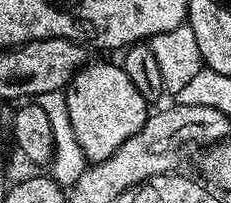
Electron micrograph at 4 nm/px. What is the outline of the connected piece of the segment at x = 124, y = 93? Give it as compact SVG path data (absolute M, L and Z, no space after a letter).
M87 63L86 67L79 70L74 75L70 85L64 89L66 105L68 106L68 122L72 122L72 134L76 134L76 142L80 142L80 150L84 150L87 161L90 164L104 162L104 158L112 158L140 126L144 126L148 115L148 102L140 98L140 90L132 86L132 81L128 79L128 74L124 74L121 63L114 64L94 64Z

